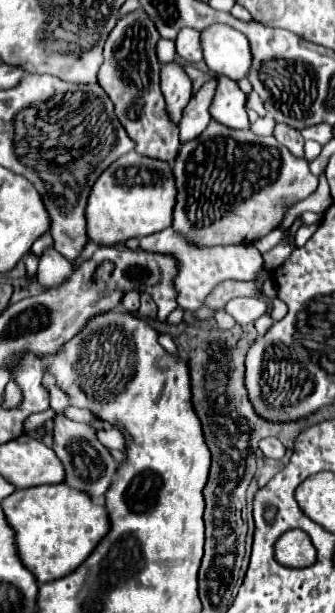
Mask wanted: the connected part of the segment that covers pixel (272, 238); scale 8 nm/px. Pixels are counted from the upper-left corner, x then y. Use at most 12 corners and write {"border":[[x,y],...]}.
{"border":[[275,229],[253,245],[264,254],[284,237],[282,229]]}

